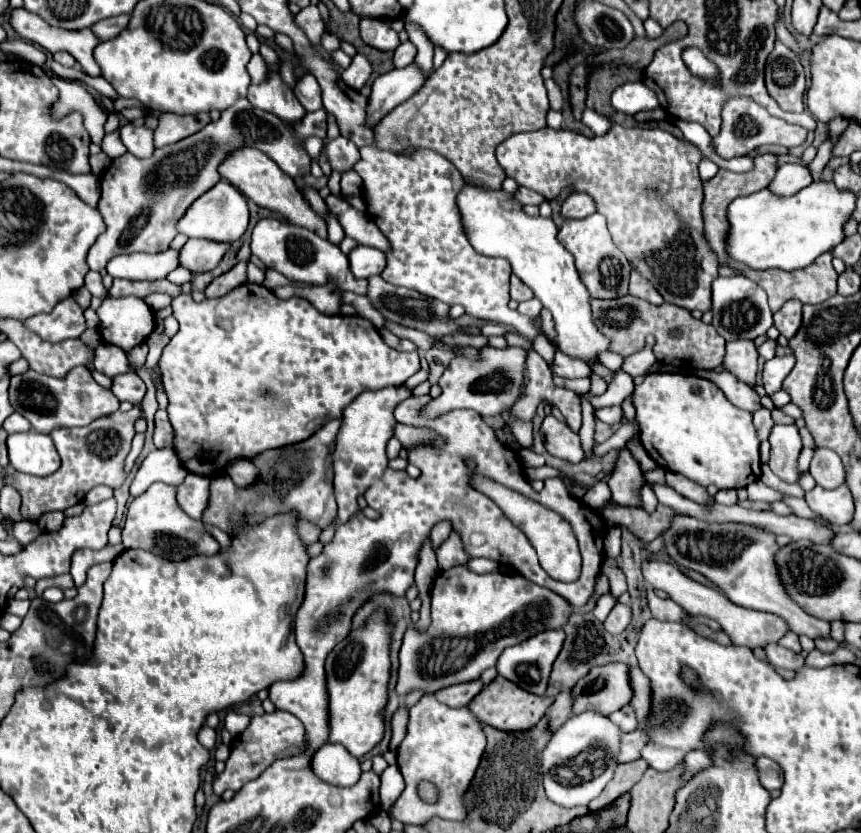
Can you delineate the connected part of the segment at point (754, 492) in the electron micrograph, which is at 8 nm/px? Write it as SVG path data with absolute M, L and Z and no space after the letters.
M756 480L754 484L750 484L746 490L748 490L748 498L750 498L750 500L776 502L776 500L782 500L782 498L784 498L784 494L782 494L782 492L768 488L768 486L766 486L764 482L760 482L760 480Z

